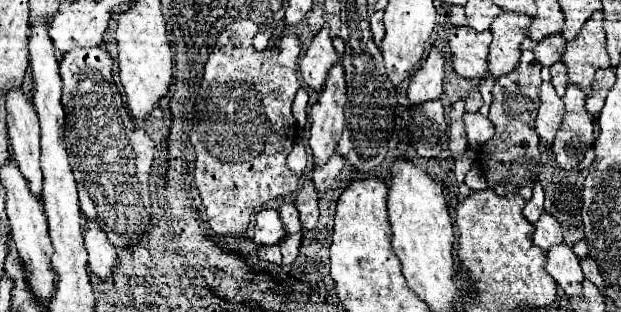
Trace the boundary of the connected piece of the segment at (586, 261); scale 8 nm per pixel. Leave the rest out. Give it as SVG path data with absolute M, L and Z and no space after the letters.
M585 255L585 257L581 259L581 269L583 269L585 279L589 279L591 283L595 283L595 285L599 287L599 291L601 291L601 293L605 293L603 277L601 277L601 273L599 273L599 269L597 269L597 263L595 263L589 255Z

